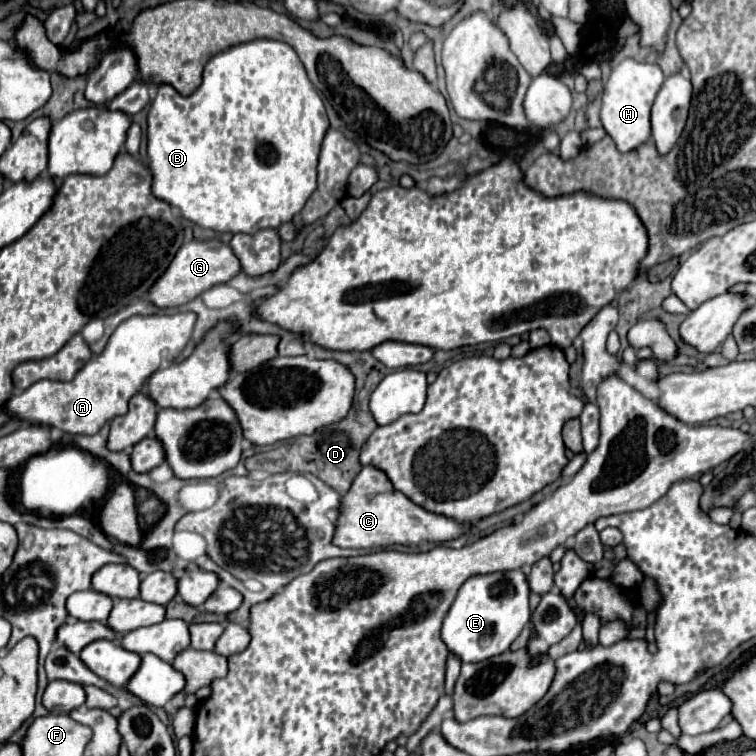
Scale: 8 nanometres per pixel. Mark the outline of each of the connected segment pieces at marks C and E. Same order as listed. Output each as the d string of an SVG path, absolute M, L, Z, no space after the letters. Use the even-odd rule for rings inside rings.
M367 465L355 477L349 493L341 501L341 513L339 513L333 543L339 547L353 547L353 549L371 549L381 545L387 547L417 545L421 541L445 543L469 531L471 531L471 523L459 523L451 517L425 511L423 507L407 499L401 491L395 491L389 477L381 469Z
M523 569L473 575L461 585L443 621L441 637L449 651L461 657L463 663L479 663L507 651L529 623L529 617L529 583Z

